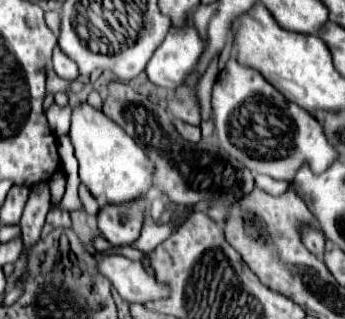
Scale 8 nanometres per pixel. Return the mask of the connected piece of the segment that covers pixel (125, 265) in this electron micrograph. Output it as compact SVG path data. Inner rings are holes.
M105 253L97 261L97 269L129 303L145 303L157 297L165 297L167 293L165 285L157 283L155 277L147 275L143 263L131 261L119 253Z

